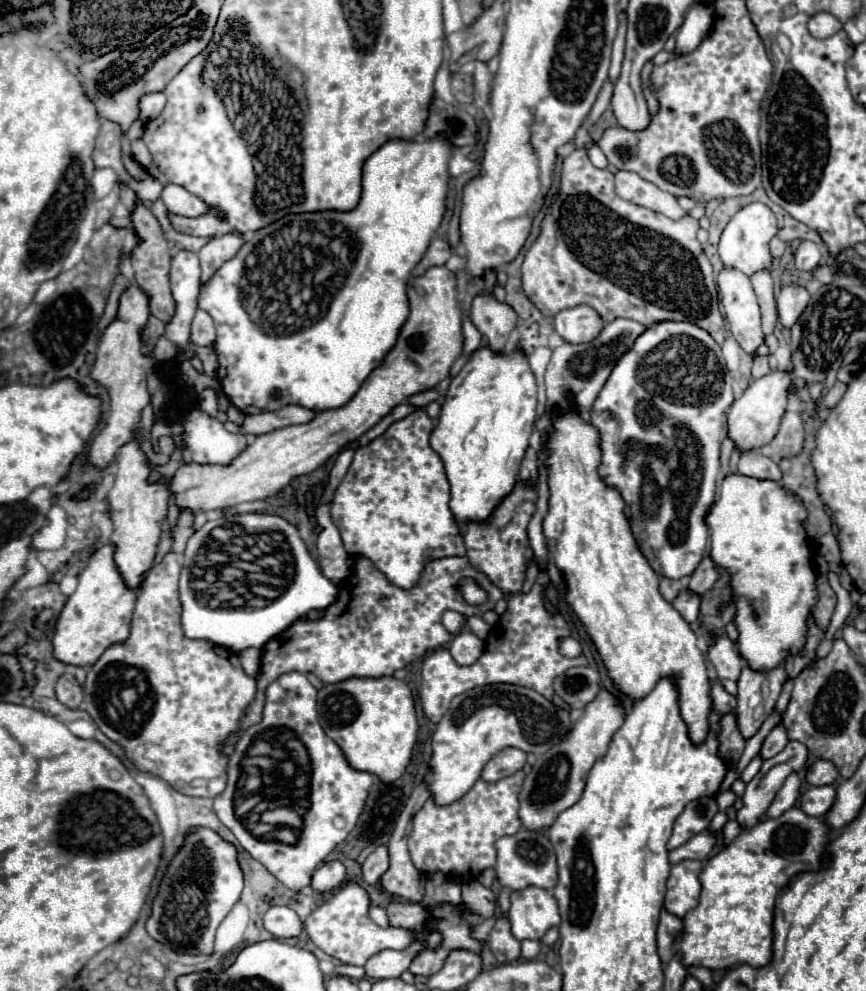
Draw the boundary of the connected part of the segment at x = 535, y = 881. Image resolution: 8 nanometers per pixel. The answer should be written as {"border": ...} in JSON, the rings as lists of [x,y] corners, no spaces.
{"border":[[[520,828],[512,836],[504,836],[496,842],[498,850],[498,860],[496,860],[496,876],[498,882],[504,888],[510,890],[524,890],[528,886],[540,886],[546,890],[552,890],[558,882],[558,870],[556,870],[556,854],[552,842],[546,838],[544,832],[540,830],[526,830]]]}

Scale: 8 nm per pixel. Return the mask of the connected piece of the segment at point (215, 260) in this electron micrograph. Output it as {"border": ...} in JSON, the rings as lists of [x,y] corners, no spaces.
{"border":[[[224,234],[224,236],[216,236],[212,238],[200,252],[200,268],[202,268],[202,282],[206,284],[216,270],[228,262],[230,258],[234,258],[240,250],[240,246],[244,244],[244,238],[238,234]]]}

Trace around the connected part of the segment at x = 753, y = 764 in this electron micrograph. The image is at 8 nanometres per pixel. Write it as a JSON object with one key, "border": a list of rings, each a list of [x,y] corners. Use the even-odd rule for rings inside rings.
{"border":[[[759,755],[752,759],[748,766],[744,769],[741,774],[741,779],[747,784],[749,783],[754,776],[758,773],[761,768],[762,760]]]}

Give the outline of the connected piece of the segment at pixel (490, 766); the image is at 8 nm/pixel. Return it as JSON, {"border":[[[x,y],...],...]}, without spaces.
{"border":[[[504,748],[496,756],[492,756],[490,762],[484,766],[482,780],[494,784],[494,782],[522,770],[524,764],[526,764],[526,752],[522,752],[518,748]]]}

